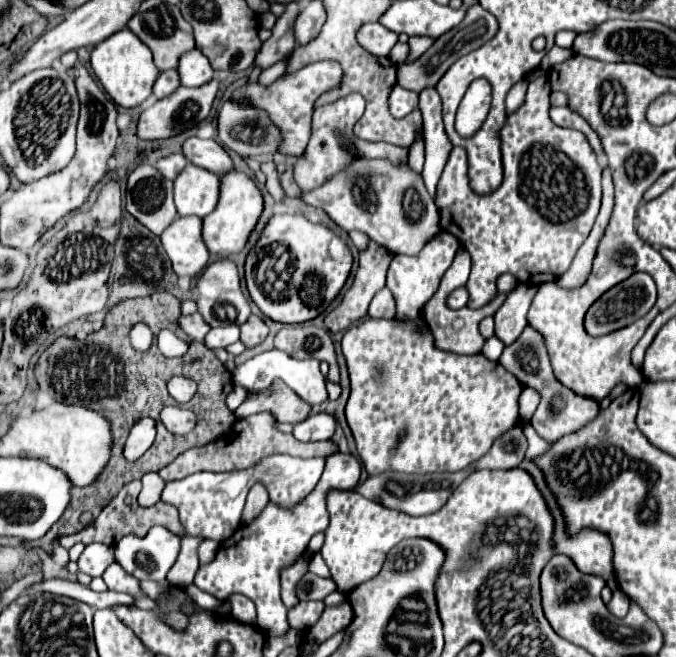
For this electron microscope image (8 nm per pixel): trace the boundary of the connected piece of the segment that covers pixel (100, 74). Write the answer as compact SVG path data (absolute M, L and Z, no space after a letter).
M129 28L115 32L105 42L95 46L95 50L91 52L91 68L103 84L105 92L113 98L115 104L123 108L135 108L145 102L153 94L153 84L159 78L151 50Z

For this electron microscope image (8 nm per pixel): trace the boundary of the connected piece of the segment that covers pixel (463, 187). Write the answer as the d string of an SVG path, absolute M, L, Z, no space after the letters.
M547 74L529 80L527 100L519 112L507 116L507 124L501 132L501 156L503 156L503 184L491 196L475 196L467 184L467 154L455 146L443 168L437 188L437 208L441 214L441 228L451 232L461 246L471 254L473 268L467 280L469 308L483 308L497 296L497 278L505 272L519 278L523 284L539 286L545 282L557 282L563 276L581 244L587 240L601 206L601 166L587 138L579 130L555 126L549 118L549 94L551 84Z

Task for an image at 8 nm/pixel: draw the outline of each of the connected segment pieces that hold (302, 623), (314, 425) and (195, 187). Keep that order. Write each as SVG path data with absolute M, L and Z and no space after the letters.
M299 602L288 611L287 619L289 626L295 629L305 629L313 626L315 620L325 610L325 602Z
M311 414L307 420L295 424L293 434L297 440L303 442L317 442L317 440L329 440L335 434L337 420L331 414Z
M187 164L185 170L175 178L175 206L179 216L211 214L219 202L221 178L205 168Z

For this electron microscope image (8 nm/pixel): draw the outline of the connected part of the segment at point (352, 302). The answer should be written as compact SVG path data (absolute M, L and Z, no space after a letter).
M371 242L359 256L359 268L355 274L355 284L345 292L343 302L325 316L325 326L329 332L347 330L353 322L367 314L367 306L375 292L385 286L387 268L391 262L391 252L387 248Z

